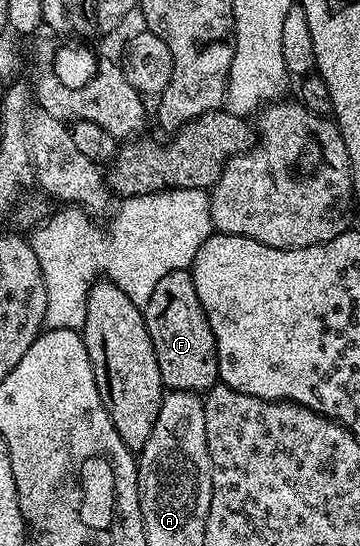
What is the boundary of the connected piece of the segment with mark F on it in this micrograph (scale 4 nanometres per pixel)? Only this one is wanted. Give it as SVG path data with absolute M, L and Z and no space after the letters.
M175 270L165 275L155 285L155 290L143 310L147 334L151 334L151 346L155 346L155 362L159 362L159 374L162 385L175 392L195 392L204 394L218 383L217 379L217 347L215 334L211 334L211 322L207 322L207 314L203 310L203 302L199 302L199 294L195 294L195 282L192 271Z

